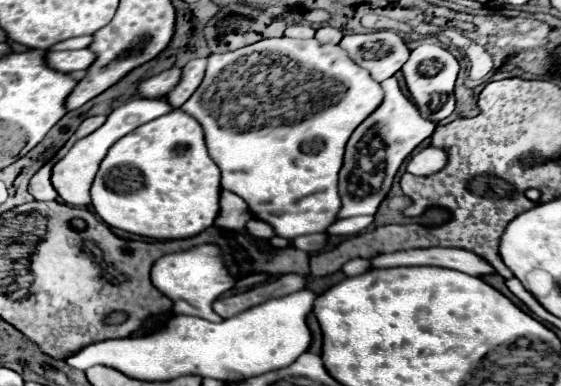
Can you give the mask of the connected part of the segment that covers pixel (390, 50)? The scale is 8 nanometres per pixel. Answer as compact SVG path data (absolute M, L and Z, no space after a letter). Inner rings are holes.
M392 30L344 36L340 46L358 66L366 68L376 82L394 76L410 56L404 40Z

